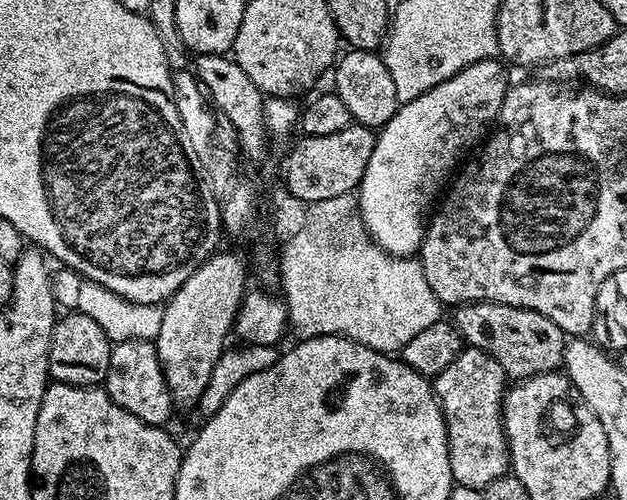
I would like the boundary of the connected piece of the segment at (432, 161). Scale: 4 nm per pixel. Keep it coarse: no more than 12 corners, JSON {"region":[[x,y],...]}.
{"region":[[479,60],[400,103],[355,194],[397,258],[511,85]]}

